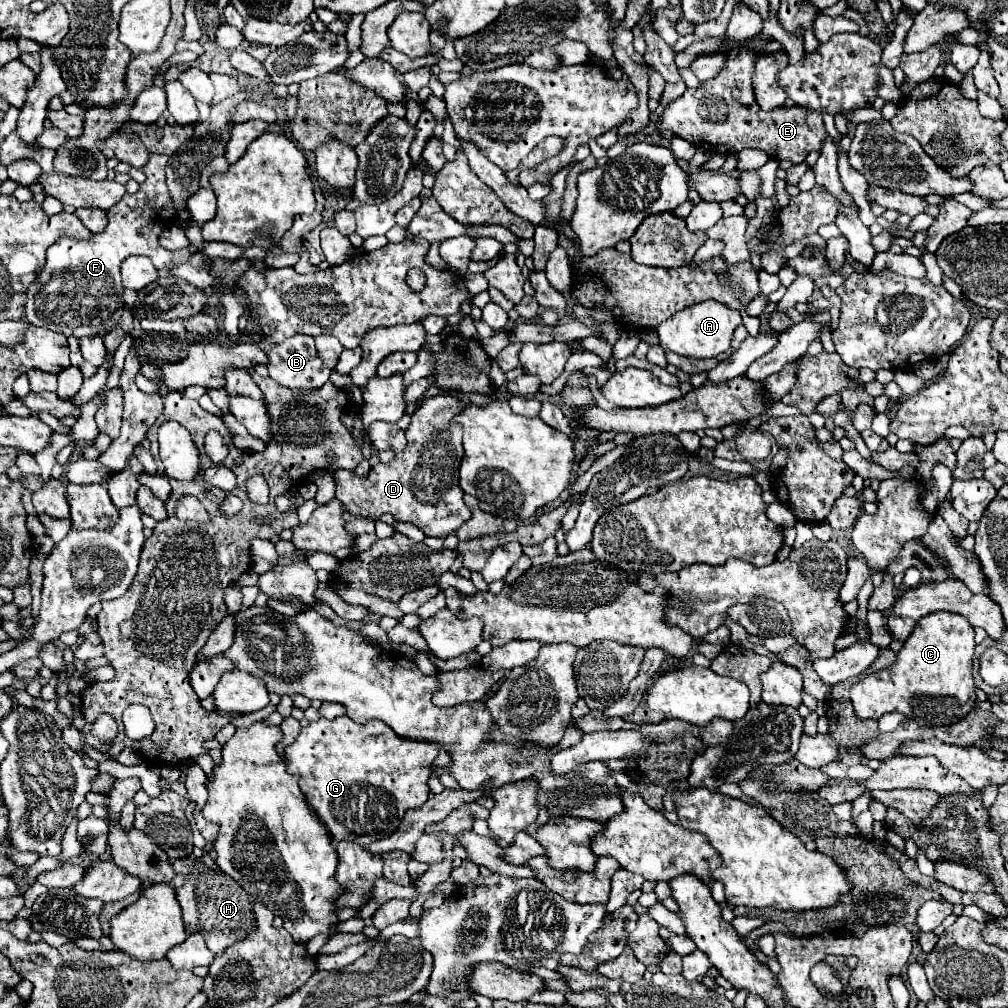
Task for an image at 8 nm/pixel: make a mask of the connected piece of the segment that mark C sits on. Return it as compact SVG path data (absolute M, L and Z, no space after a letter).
M949 612L921 618L913 634L897 652L895 664L863 676L851 686L851 702L859 718L879 720L887 712L901 712L919 726L947 726L963 720L975 706L971 662L975 652L971 624Z

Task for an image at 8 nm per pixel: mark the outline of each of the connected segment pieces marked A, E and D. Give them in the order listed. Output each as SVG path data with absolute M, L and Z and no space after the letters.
M707 300L697 306L679 310L677 314L673 314L673 318L661 322L661 326L657 326L657 334L661 348L675 352L679 356L703 360L703 358L717 358L721 352L725 352L731 346L733 332L739 324L741 324L739 310L729 310L727 306Z
M747 46L729 48L725 52L725 70L721 70L717 78L701 82L699 88L687 88L683 96L673 100L665 108L659 120L659 128L673 130L675 136L681 136L693 142L693 146L715 154L759 148L771 154L775 160L791 160L793 164L803 162L807 154L811 150L819 150L821 142L827 138L823 118L817 112L807 112L797 106L781 106L771 110L771 114L759 110L751 86L755 58L755 52Z
M435 396L421 404L421 408L411 416L411 424L407 428L407 448L387 464L377 464L371 468L371 472L365 478L355 476L351 470L337 470L333 474L335 478L335 496L341 500L347 510L355 516L367 516L367 518L379 518L381 514L389 512L399 522L411 522L419 530L423 530L427 536L445 538L447 534L453 534L461 524L469 520L469 508L463 502L463 490L459 486L459 464L463 458L463 446L461 446L461 426L451 424L453 416L459 414L467 402L459 402L455 398L447 396Z

